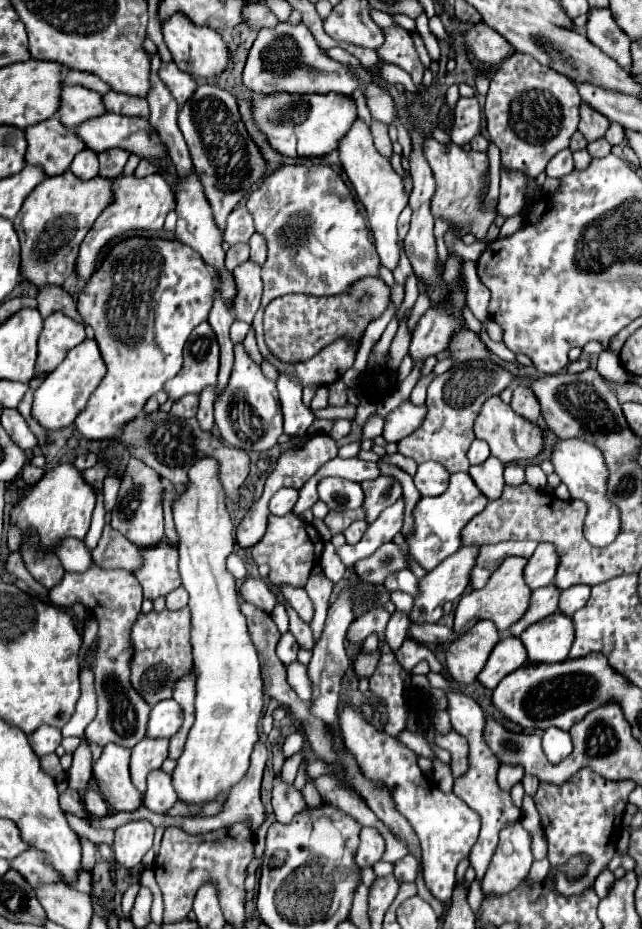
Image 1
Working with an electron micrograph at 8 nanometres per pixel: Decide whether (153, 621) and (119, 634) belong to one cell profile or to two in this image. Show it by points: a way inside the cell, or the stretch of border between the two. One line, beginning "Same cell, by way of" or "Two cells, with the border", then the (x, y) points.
Two cells, with the border (141, 612), (138, 614), (130, 634), (133, 646), (133, 654), (130, 660), (130, 682), (134, 687)

